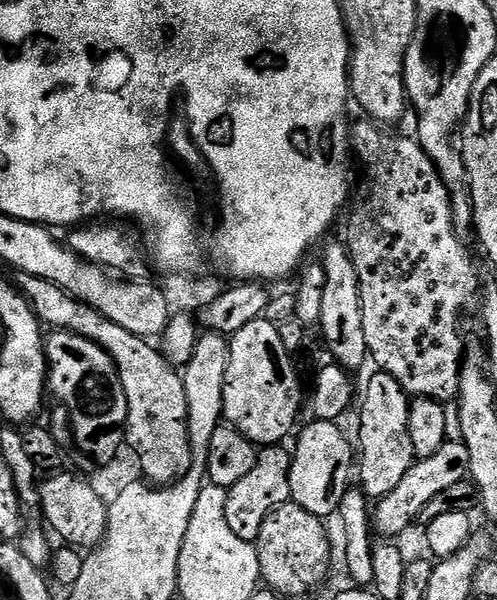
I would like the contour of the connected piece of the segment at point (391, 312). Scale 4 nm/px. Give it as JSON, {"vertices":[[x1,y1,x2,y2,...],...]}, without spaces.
{"vertices":[[363,121,364,123,353,122,350,127,350,147,360,158,360,163,365,167,364,184,360,188,355,188,354,202,351,204,352,216,348,219,348,239,346,246,352,260,354,269,358,269,358,281,360,282,360,292,362,293,362,325,366,332,366,345,371,362,377,363,379,370,383,374,394,377,398,385,407,391,409,396,421,399,439,399,441,401,452,401,460,393,460,364,462,356,466,350,465,344,460,344,460,310,471,301,476,295,476,275,472,272,472,263,468,260,468,255,464,252,464,247,460,244,460,239,455,235,452,221,452,204,448,190,444,188,442,177,430,161,430,157,422,149,420,140,408,135,391,135,391,130,381,129,375,122]]}

